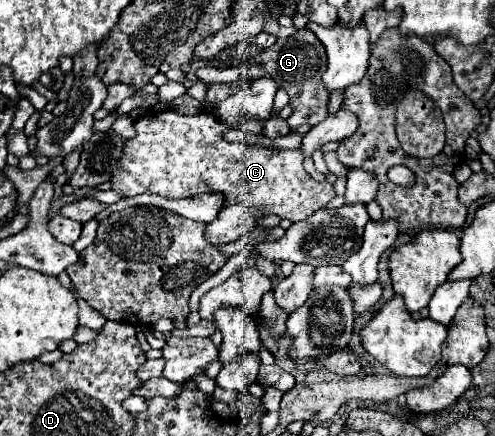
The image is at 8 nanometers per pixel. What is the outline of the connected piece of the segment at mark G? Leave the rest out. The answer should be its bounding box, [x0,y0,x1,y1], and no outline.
[205,29,329,131]

